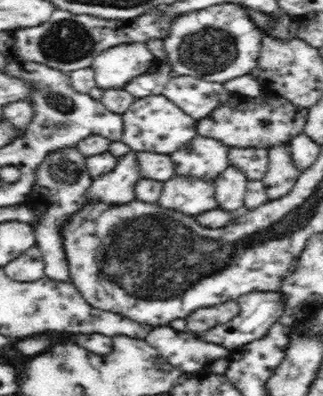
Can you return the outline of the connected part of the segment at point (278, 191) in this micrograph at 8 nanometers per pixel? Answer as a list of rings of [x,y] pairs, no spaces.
[[[286,144],[267,149],[268,169],[261,181],[265,185],[269,201],[284,197],[301,176],[301,169],[293,163],[289,151]]]

